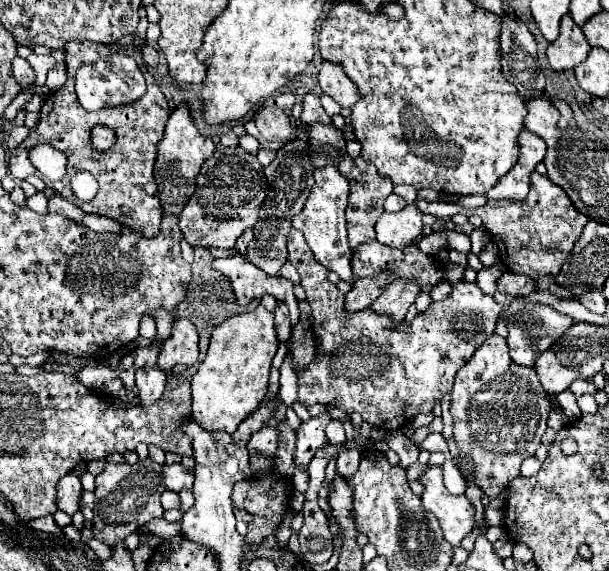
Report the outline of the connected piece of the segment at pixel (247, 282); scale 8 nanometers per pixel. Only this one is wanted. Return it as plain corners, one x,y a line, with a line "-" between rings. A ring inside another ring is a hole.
234,254
234,256
228,256
228,258
216,258
212,262
212,268
218,270
220,274
224,274
230,280
232,290
236,294
236,302
240,306
246,306
250,300
254,300
258,296
272,294
272,296
276,296
276,300
288,302
292,324
298,322
298,316
300,316
298,300
292,292
290,280
286,280
282,276
264,274
260,268
250,264
240,254

